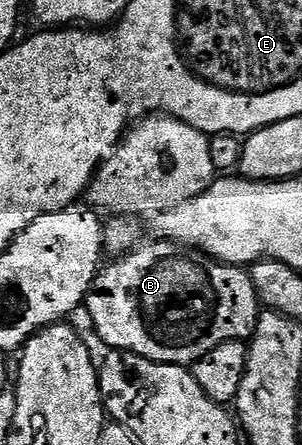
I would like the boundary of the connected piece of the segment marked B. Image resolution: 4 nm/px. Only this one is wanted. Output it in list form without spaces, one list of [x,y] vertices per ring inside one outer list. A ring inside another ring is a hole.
[[[155,237],[151,243],[139,242],[131,251],[110,262],[99,270],[84,304],[95,333],[107,343],[107,348],[130,351],[154,363],[193,365],[197,359],[216,349],[216,345],[248,341],[254,336],[260,304],[249,270],[219,263],[185,243],[161,237]]]

